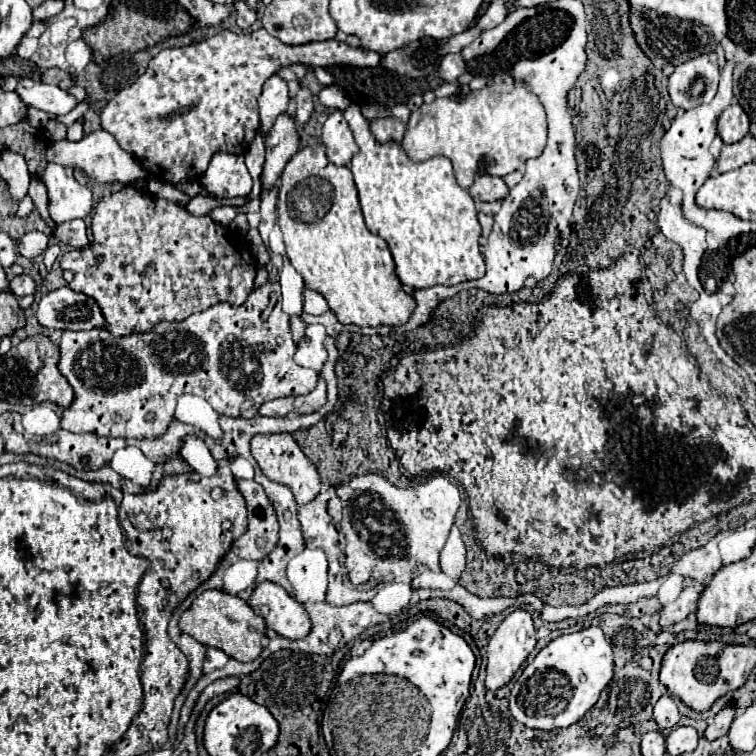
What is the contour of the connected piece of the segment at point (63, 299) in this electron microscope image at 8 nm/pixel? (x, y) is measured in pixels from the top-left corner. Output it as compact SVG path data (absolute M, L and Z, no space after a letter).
M68 286L42 296L42 300L38 302L36 318L44 328L60 330L106 328L106 320L96 300L86 294L78 294Z

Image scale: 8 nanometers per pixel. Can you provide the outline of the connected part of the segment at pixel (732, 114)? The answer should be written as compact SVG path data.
M740 104L728 106L716 120L716 130L724 144L734 144L742 140L748 134L748 126L750 126L748 116Z

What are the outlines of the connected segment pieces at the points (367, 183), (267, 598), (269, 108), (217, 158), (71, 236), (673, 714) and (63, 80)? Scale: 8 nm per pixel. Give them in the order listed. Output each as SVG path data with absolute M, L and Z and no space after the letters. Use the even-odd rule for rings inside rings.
M356 104L348 106L344 110L344 116L346 116L346 120L354 132L356 144L360 148L360 152L350 162L350 170L354 174L354 182L358 188L358 198L360 198L366 226L370 232L378 234L380 238L384 238L388 242L392 258L396 262L396 274L398 274L400 282L408 288L420 290L420 288L430 288L436 284L452 286L452 284L460 284L466 280L482 278L486 272L486 264L478 250L478 246L480 246L478 240L482 234L482 228L476 218L478 210L476 210L474 200L468 194L468 190L462 190L456 184L450 160L446 156L434 156L426 162L412 162L400 144L396 144L396 142L378 144L374 140L370 128L368 128L368 120L362 116L362 112Z
M272 582L258 584L248 604L256 614L260 614L266 620L266 626L272 628L278 636L298 640L310 634L312 622L308 618L308 612L278 584Z
M272 76L264 82L262 94L258 98L260 106L260 134L264 136L274 126L274 120L288 110L288 86L280 76Z
M216 152L208 164L208 170L202 174L200 184L214 196L218 198L236 198L236 196L246 196L252 190L252 178L250 172L244 164L244 156L238 154L226 154L226 152Z
M72 220L72 222L58 224L56 230L54 230L54 236L56 236L56 240L60 240L64 244L70 244L74 248L88 248L90 246L90 242L86 238L84 220Z
M662 696L654 706L654 720L658 728L674 728L680 720L680 712L670 696Z
M48 68L44 74L42 74L42 82L46 84L56 84L60 88L72 88L74 86L74 78L70 78L68 72L60 70L60 68Z

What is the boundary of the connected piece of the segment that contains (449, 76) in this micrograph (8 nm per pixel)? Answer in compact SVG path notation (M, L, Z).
M448 54L442 58L442 68L438 68L438 74L446 80L446 82L456 82L456 78L460 74L466 72L466 64L464 58L460 54Z

